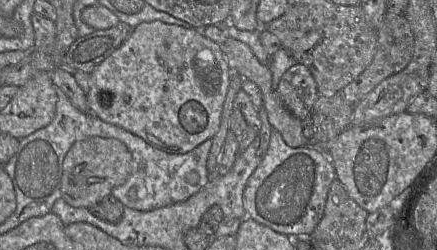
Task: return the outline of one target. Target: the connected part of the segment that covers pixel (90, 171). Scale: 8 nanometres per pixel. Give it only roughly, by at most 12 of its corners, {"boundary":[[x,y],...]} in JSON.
{"boundary":[[114,138],[76,141],[63,161],[62,199],[90,208],[131,174]]}

